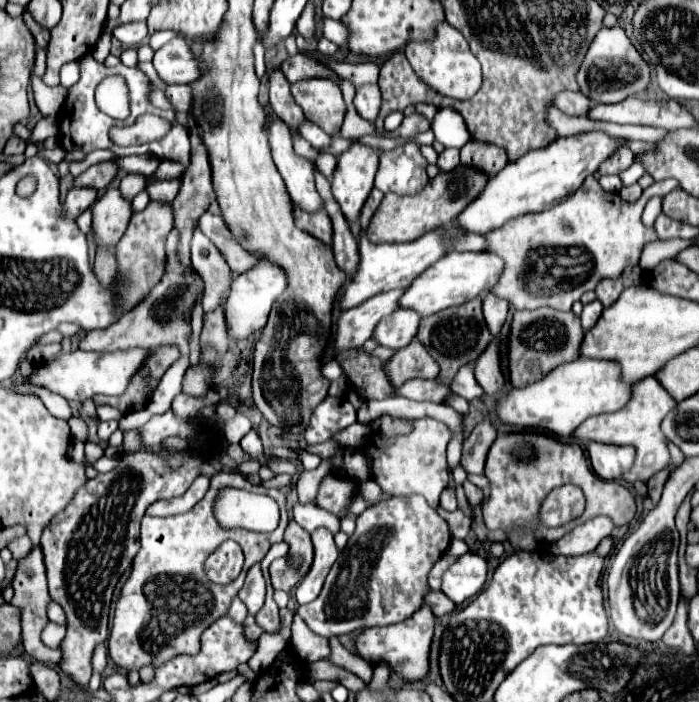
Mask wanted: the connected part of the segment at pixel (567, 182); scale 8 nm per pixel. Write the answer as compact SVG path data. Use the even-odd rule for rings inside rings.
M583 133L575 137L559 137L543 149L529 151L493 175L487 181L487 189L483 189L483 193L479 193L479 197L467 205L467 209L463 209L463 213L455 219L455 225L463 225L463 229L471 229L471 233L485 235L491 229L499 229L499 225L511 221L511 217L549 209L549 205L575 193L583 179L593 175L601 161L605 161L619 147L621 139L617 137L609 137L605 133Z

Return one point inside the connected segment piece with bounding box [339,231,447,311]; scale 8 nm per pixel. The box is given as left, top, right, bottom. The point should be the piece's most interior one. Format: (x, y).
(384, 267)

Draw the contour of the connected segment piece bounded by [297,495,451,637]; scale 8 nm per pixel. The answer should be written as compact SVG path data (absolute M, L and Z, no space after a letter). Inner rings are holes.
M389 497L357 517L357 529L331 567L321 595L299 607L297 615L321 637L405 621L423 605L429 571L449 541L447 521L427 505L425 497Z

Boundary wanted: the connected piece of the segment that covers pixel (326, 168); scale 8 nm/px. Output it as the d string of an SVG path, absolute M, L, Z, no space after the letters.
M320 153L316 160L316 166L327 179L331 180L336 167L336 158L328 153Z

